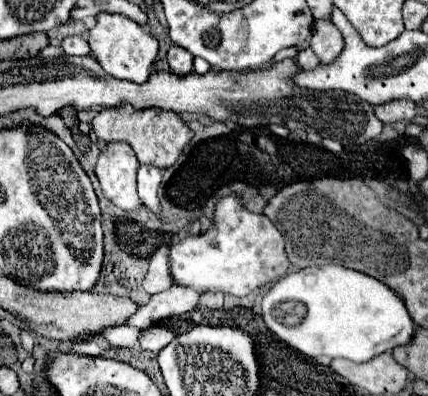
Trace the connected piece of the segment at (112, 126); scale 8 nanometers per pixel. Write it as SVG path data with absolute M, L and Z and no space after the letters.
M133 107L103 109L95 115L91 125L97 139L105 143L125 141L133 147L141 165L153 165L159 169L171 167L193 137L193 131L187 127L187 123L173 111L133 111Z

